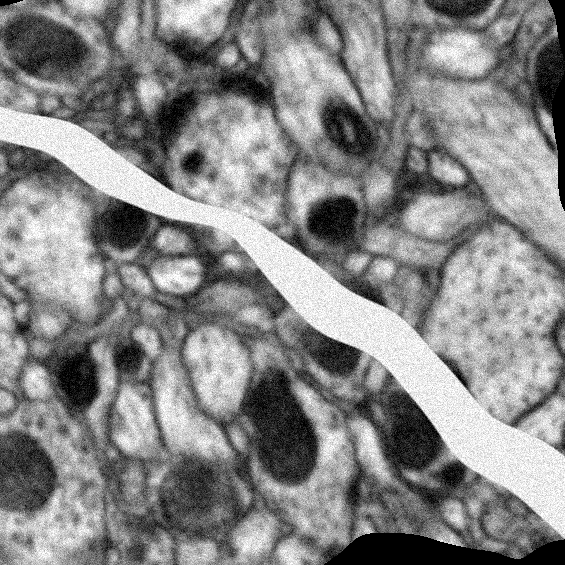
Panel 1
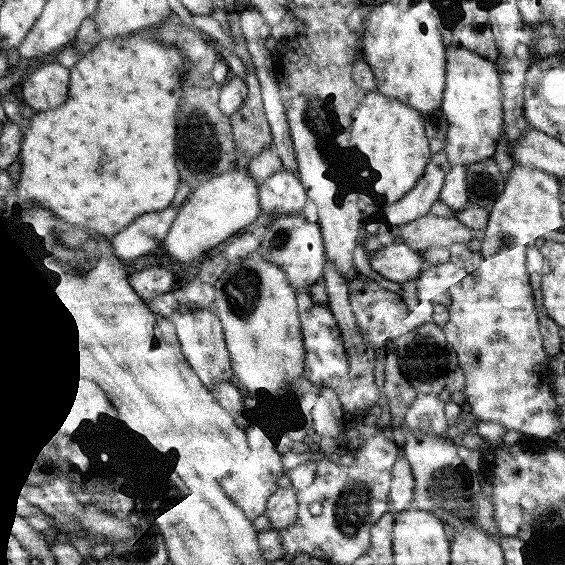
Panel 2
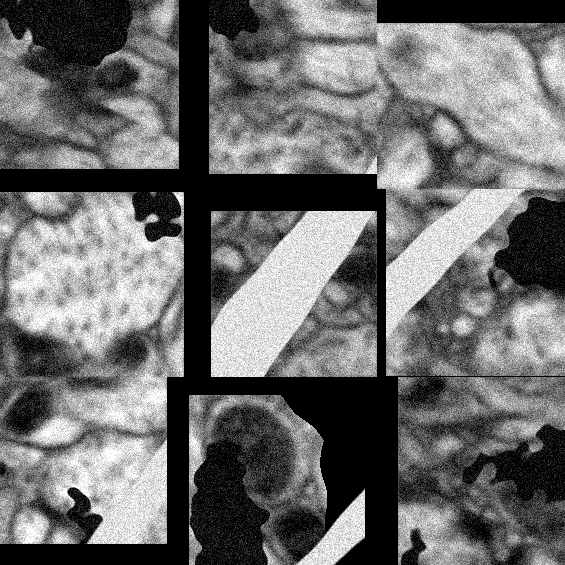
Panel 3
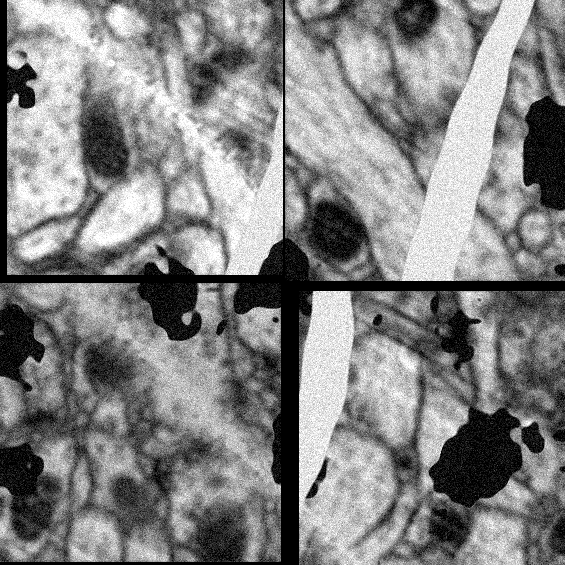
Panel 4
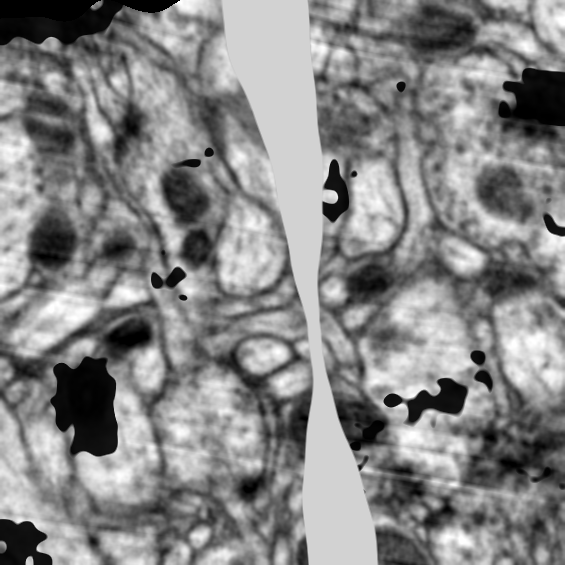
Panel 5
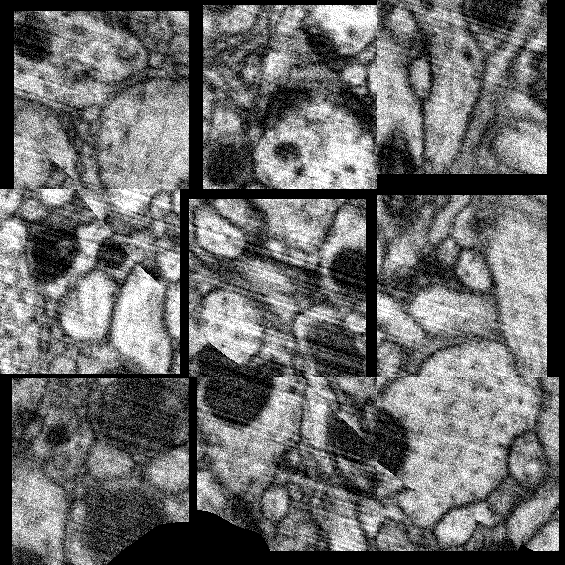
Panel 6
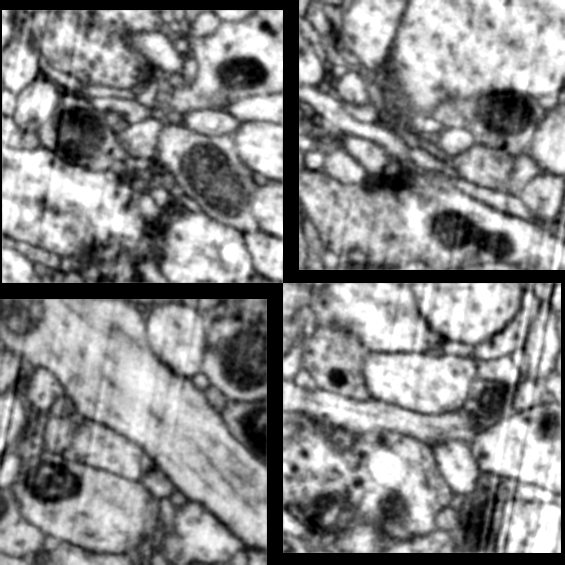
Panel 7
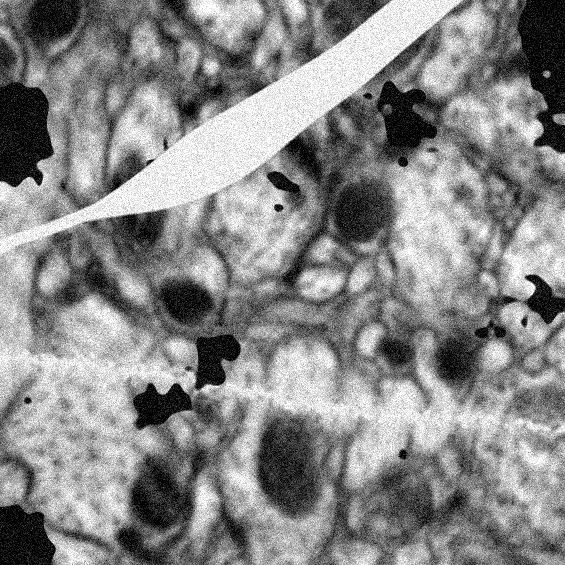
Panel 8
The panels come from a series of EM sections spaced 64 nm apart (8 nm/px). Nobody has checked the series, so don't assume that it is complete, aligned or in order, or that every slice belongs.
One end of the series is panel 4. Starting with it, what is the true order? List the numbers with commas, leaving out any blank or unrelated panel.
4, 2, 7, 5, 3, 8, 1, 6

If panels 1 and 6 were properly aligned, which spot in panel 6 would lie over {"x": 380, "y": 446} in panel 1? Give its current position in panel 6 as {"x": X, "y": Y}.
{"x": 327, "y": 426}

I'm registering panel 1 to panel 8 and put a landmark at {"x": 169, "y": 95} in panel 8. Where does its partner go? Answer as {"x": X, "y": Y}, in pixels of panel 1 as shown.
{"x": 279, "y": 67}

